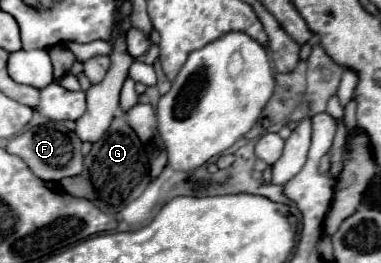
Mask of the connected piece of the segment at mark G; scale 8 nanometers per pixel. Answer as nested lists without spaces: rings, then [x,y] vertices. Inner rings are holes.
[[[115,118],[109,132],[93,144],[91,152],[85,156],[83,172],[75,178],[61,180],[61,186],[79,198],[91,200],[99,210],[107,214],[117,214],[129,202],[139,198],[149,184],[149,158],[143,150],[141,140],[131,132],[125,118]]]

